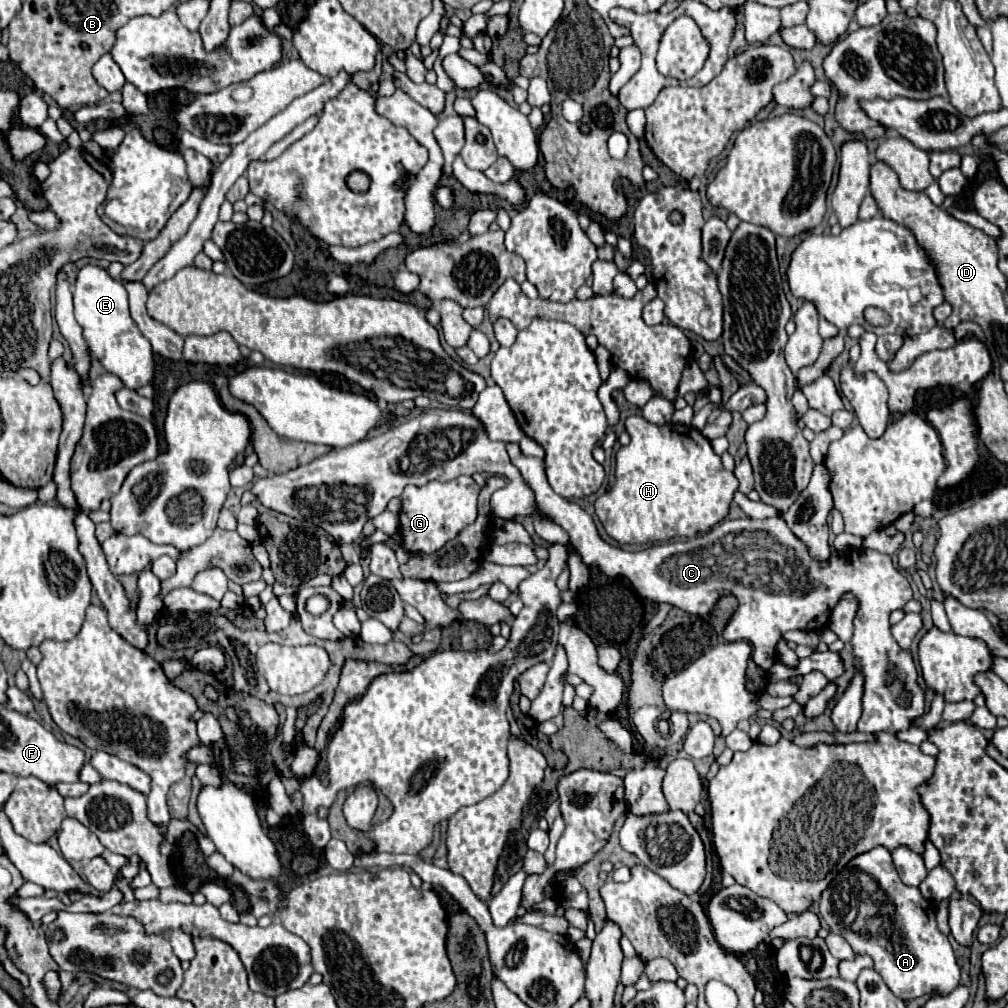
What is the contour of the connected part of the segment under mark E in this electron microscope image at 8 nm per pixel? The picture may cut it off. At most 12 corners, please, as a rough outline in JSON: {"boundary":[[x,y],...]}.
{"boundary":[[85,266],[75,318],[91,354],[123,386],[155,374],[125,286]]}

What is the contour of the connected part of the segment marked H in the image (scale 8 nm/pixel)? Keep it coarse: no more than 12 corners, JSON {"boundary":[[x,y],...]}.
{"boundary":[[629,416],[595,502],[620,545],[693,538],[737,490],[693,426]]}

